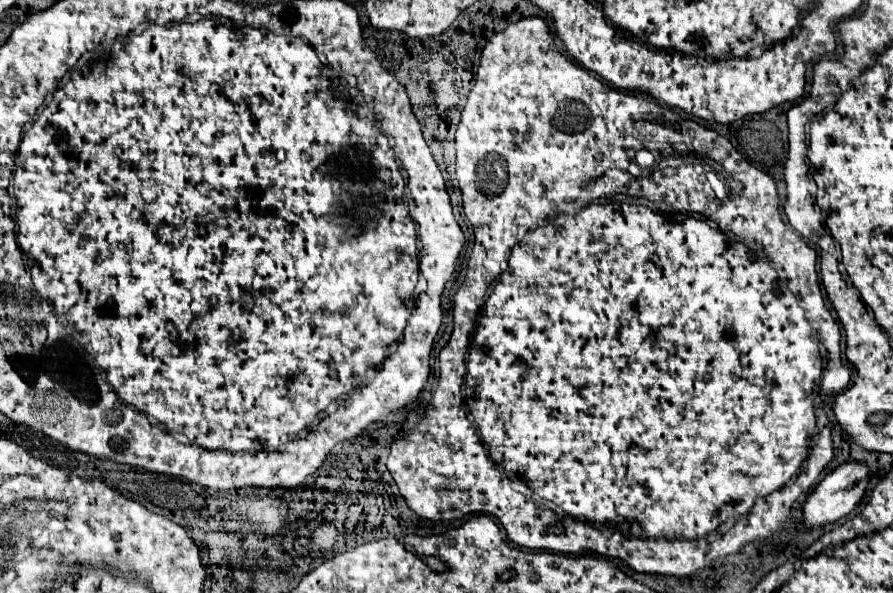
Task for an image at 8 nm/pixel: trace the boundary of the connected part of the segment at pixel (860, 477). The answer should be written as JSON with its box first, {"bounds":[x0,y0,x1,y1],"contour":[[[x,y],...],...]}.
{"bounds":[803,460,871,528],"contour":[[[855,460],[843,462],[831,474],[827,474],[803,506],[803,520],[805,520],[807,528],[831,524],[831,522],[837,522],[839,518],[847,516],[861,502],[861,498],[863,498],[867,486],[869,486],[869,480],[871,480],[869,466],[865,462],[855,462]]]}

